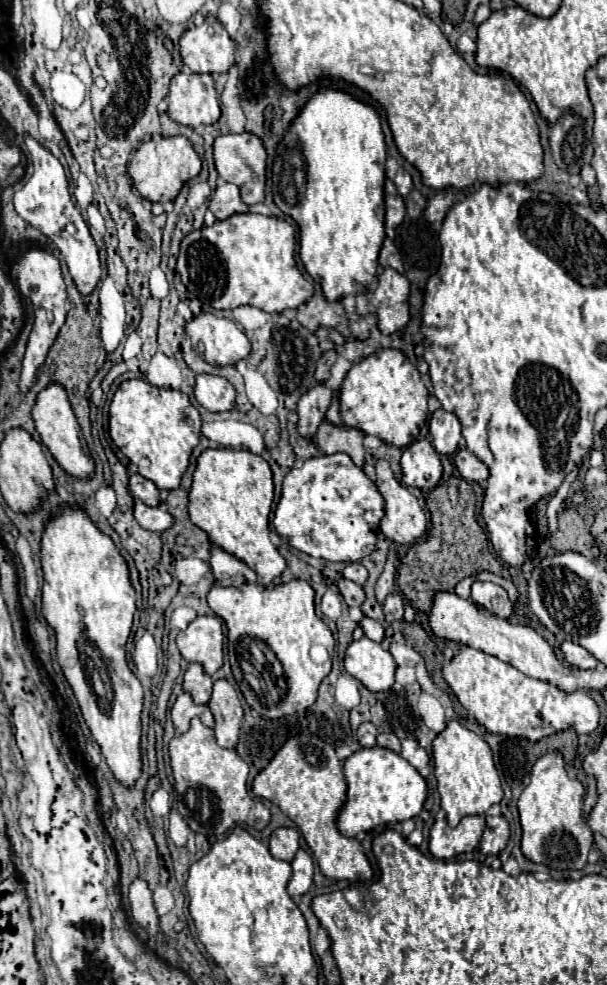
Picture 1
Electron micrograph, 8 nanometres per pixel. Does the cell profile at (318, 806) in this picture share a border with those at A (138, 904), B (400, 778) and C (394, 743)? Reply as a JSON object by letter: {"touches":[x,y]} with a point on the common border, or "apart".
{"A":"apart","B":{"touches":[343,805]},"C":"apart"}

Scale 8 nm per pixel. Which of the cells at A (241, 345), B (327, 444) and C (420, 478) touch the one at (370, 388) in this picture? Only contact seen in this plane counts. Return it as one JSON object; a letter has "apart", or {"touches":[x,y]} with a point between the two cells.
{"A":"apart","B":{"touches":[354,427]},"C":{"touches":[409,443]}}

